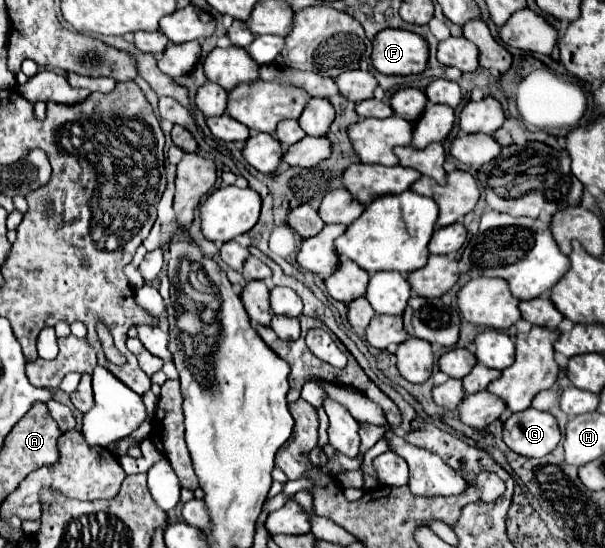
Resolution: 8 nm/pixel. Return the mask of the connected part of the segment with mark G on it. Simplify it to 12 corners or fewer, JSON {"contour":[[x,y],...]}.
{"contour":[[525,409],[503,425],[507,447],[543,457],[561,441],[551,413]]}

